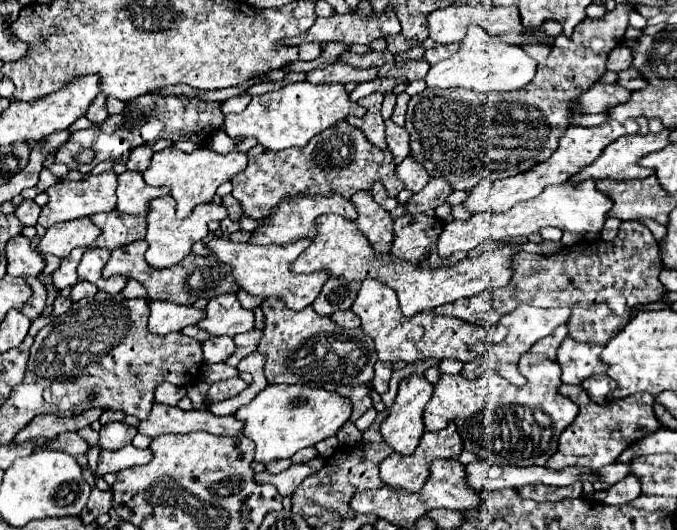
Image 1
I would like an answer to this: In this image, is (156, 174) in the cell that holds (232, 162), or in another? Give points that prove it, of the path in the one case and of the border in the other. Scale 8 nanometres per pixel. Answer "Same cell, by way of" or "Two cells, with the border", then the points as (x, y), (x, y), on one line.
Same cell, by way of (194, 170)

